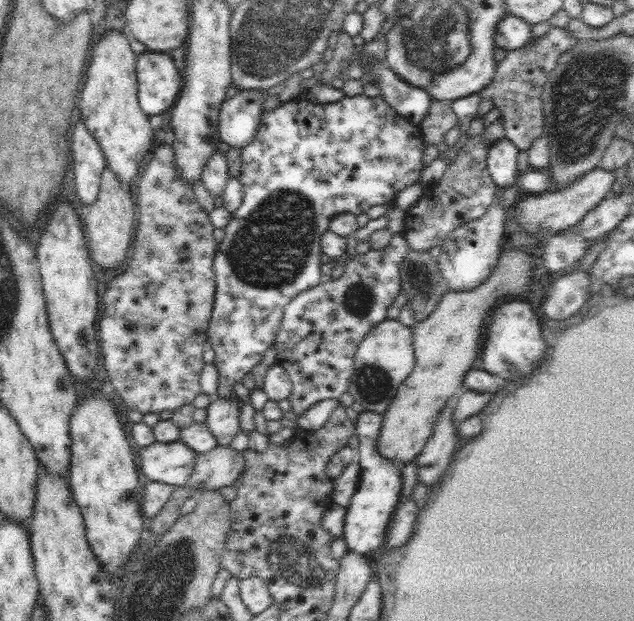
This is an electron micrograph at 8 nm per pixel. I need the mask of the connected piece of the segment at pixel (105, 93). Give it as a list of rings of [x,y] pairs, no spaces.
[[[110,30],[90,50],[86,83],[80,94],[80,117],[94,139],[100,143],[106,166],[110,167],[125,185],[143,167],[150,155],[154,132],[150,117],[140,108],[137,95],[136,54],[132,52],[126,36]]]

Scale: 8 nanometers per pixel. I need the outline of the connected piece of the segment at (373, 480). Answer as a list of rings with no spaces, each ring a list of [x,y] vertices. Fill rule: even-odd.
[[[363,411],[355,421],[355,434],[359,438],[359,446],[355,450],[356,460],[360,464],[361,474],[355,493],[346,510],[344,540],[350,552],[368,554],[380,548],[386,542],[386,534],[391,518],[396,511],[403,488],[402,464],[392,462],[378,452],[378,437],[382,428],[383,415],[372,411]]]

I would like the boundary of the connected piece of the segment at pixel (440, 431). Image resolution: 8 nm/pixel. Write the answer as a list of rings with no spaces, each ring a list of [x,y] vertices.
[[[453,398],[442,407],[424,450],[414,458],[418,463],[418,482],[425,484],[429,489],[442,480],[444,471],[452,464],[453,455],[456,453],[459,435],[454,427],[455,403],[456,399]]]

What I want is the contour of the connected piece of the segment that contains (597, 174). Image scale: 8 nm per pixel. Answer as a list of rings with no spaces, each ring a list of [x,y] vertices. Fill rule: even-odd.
[[[596,168],[584,174],[572,184],[564,186],[558,190],[550,189],[541,196],[528,196],[524,200],[517,202],[515,206],[516,217],[514,220],[531,237],[535,237],[538,231],[556,232],[565,231],[568,228],[574,228],[586,216],[586,213],[596,208],[602,200],[608,197],[608,194],[618,184],[618,178],[614,171],[608,172],[604,168]]]

